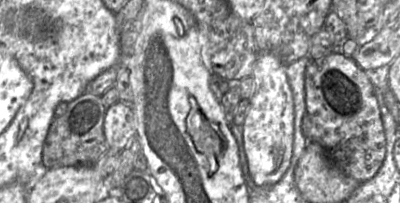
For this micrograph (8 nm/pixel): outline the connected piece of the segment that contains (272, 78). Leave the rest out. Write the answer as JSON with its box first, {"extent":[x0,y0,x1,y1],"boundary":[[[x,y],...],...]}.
{"extent":[242,54,294,187],"boundary":[[[258,54],[253,68],[254,93],[242,126],[243,148],[254,183],[270,187],[286,173],[292,157],[294,139],[294,103],[285,65],[275,54]]]}

